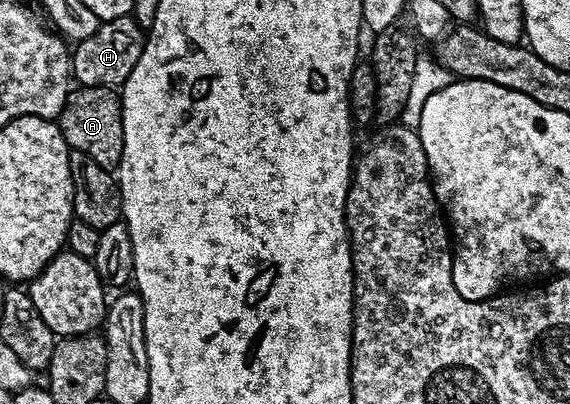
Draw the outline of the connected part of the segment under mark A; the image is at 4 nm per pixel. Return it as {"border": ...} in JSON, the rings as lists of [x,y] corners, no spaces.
{"border":[[[79,86],[67,95],[67,103],[57,119],[59,130],[71,150],[85,152],[89,160],[97,160],[101,168],[118,171],[125,144],[123,131],[123,100],[109,86]]]}

